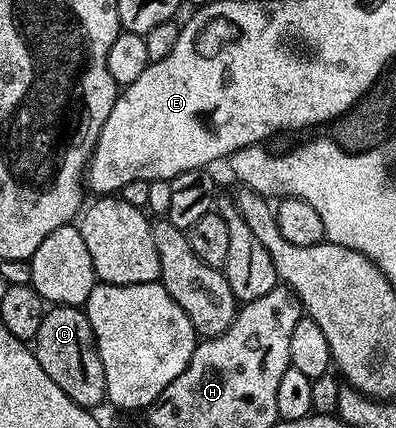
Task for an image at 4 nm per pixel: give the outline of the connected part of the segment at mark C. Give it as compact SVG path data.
M60 304L46 309L41 318L41 327L33 341L33 351L41 370L65 390L65 394L75 404L80 404L82 408L95 410L99 403L107 400L107 387L105 386L105 366L101 362L101 354L97 350L97 342L93 334L93 326L89 322L86 311L82 307L70 304Z

